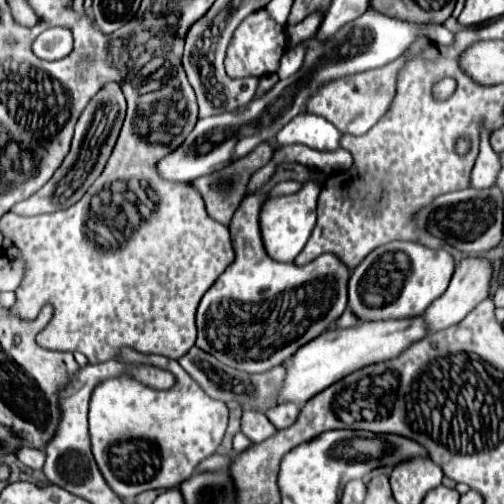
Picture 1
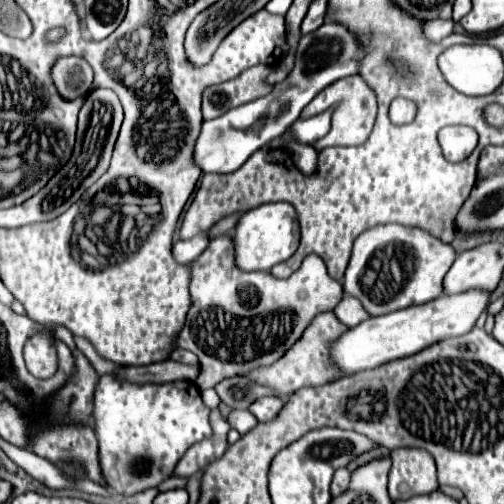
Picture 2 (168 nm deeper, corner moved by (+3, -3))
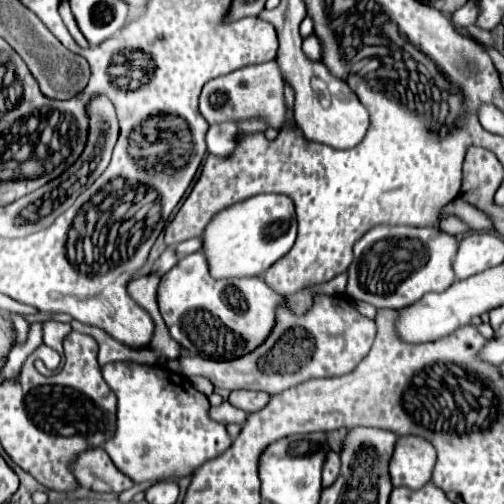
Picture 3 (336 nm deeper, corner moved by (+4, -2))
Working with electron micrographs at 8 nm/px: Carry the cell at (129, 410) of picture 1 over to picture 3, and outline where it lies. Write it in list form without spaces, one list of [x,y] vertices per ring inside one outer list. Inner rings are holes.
[[[109,363],[101,367],[103,379],[119,401],[115,433],[103,449],[133,483],[153,479],[179,479],[191,475],[205,461],[221,455],[231,439],[225,425],[209,419],[209,401],[189,379],[165,367],[137,363]]]

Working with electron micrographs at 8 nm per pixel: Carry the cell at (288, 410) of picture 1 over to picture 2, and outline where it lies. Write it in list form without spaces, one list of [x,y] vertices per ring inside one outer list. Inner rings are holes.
[[[264,396],[264,398],[258,398],[254,404],[250,404],[248,410],[256,416],[256,420],[268,422],[268,420],[272,420],[278,414],[282,404],[284,402],[280,398],[276,398],[276,396]]]

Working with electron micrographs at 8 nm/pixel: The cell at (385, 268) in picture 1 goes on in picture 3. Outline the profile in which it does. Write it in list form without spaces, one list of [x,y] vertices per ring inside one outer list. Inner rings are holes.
[[[381,225],[369,229],[353,247],[355,259],[347,269],[347,295],[375,305],[377,309],[403,309],[419,301],[425,293],[441,293],[453,281],[451,259],[457,253],[457,239],[441,229]]]

